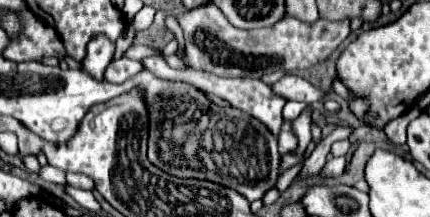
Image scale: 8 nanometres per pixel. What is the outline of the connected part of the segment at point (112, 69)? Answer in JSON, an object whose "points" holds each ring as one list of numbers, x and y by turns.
{"points":[[125,57,113,59,111,65,105,69,105,81,121,83,121,81,127,81,129,77,137,75,141,69,143,69,141,61,131,61,131,59,125,59]]}

